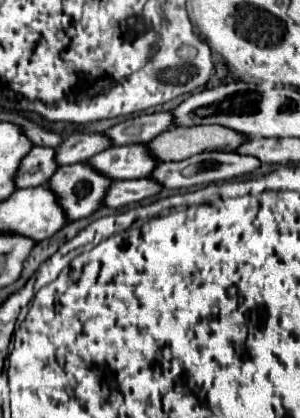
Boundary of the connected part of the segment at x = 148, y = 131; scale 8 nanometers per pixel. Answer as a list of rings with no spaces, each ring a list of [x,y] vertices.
[[[158,112],[158,114],[140,114],[136,118],[128,118],[112,128],[108,128],[104,134],[110,138],[112,146],[128,146],[128,144],[146,144],[160,132],[168,130],[172,124],[170,112]]]

